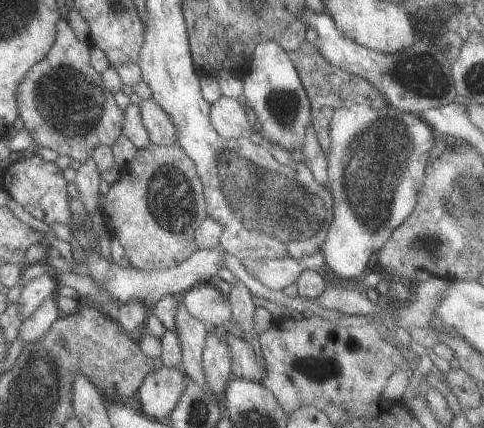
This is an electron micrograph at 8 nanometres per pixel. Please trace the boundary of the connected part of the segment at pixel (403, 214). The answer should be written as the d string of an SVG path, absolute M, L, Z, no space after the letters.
M348 105L342 109L334 109L328 123L328 147L324 151L326 161L326 187L332 195L334 215L326 229L326 235L320 243L320 255L324 261L322 273L326 279L340 283L340 279L360 279L366 273L366 265L370 257L384 247L390 233L406 221L408 213L416 209L418 189L424 183L424 171L430 149L434 149L436 135L410 113L400 113L392 107L372 109L364 105Z

